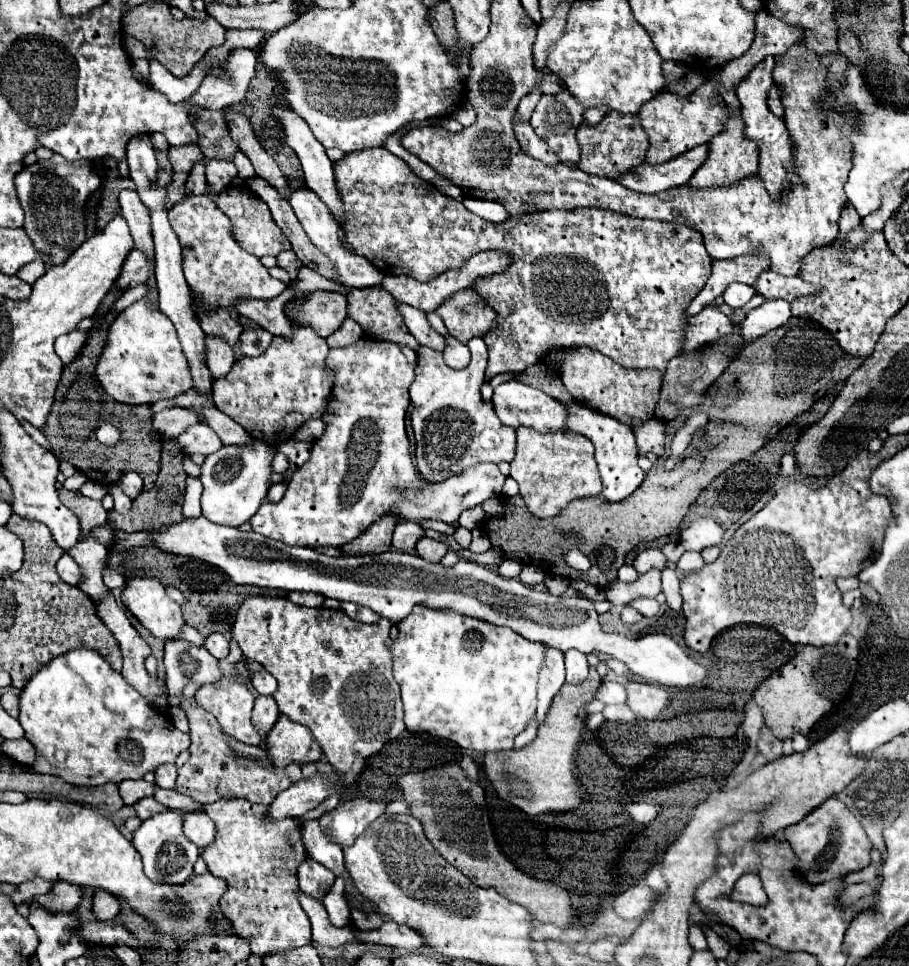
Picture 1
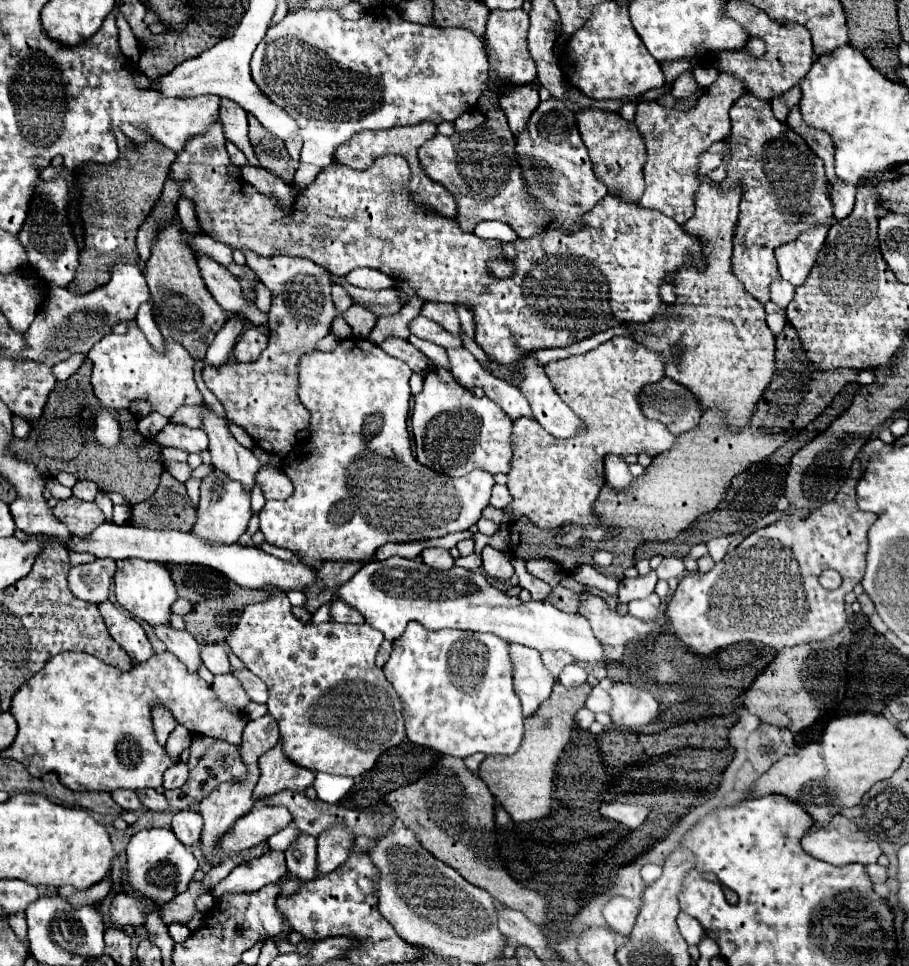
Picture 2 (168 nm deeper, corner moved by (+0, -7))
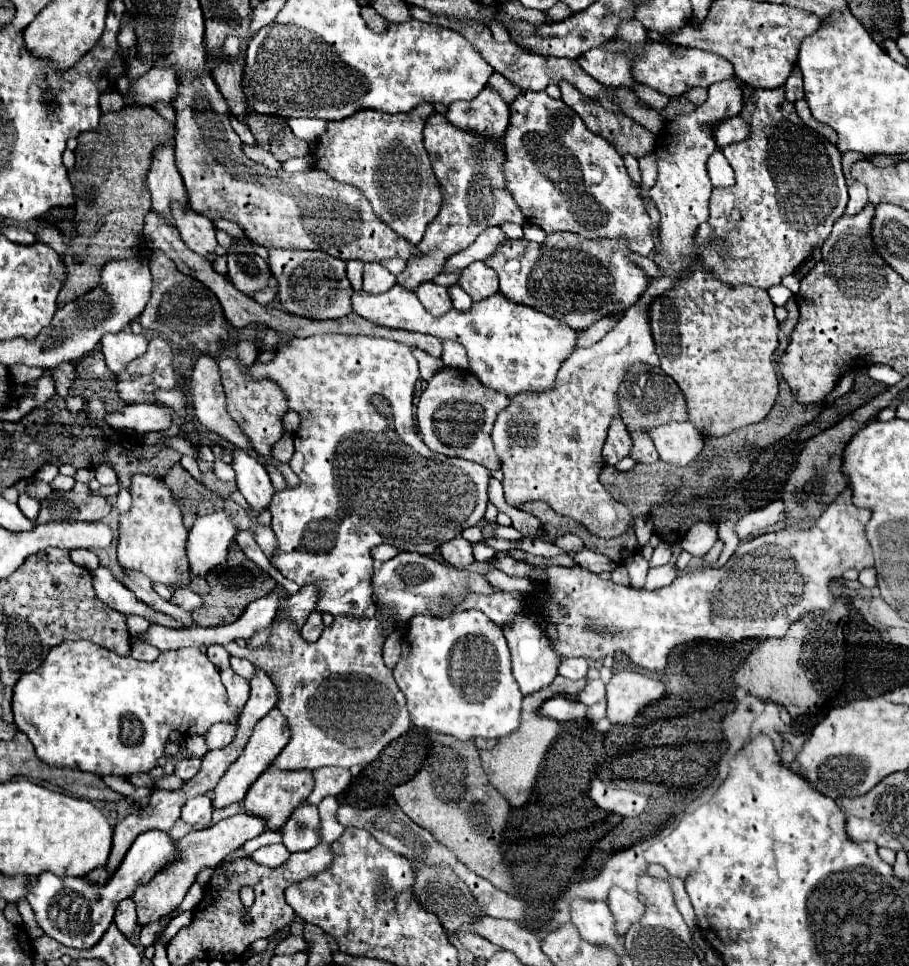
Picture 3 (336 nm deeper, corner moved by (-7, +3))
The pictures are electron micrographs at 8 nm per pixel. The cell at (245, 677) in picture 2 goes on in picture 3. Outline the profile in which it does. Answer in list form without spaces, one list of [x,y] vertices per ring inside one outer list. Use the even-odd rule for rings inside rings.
[[[231,658],[231,668],[233,668],[239,676],[243,676],[243,678],[247,678],[247,680],[251,680],[251,678],[253,678],[253,672],[255,672],[255,666],[253,666],[247,658]]]

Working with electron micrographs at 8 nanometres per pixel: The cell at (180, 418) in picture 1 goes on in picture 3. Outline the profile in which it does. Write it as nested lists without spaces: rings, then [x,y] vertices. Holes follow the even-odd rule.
[[[199,356],[193,364],[193,370],[191,370],[191,376],[189,376],[189,396],[191,396],[191,404],[193,404],[193,414],[197,418],[197,422],[201,426],[205,426],[207,430],[219,434],[221,438],[225,438],[227,442],[231,442],[233,446],[245,450],[247,454],[251,454],[253,458],[257,458],[269,472],[271,476],[271,482],[277,486],[277,490],[283,490],[285,488],[285,480],[283,476],[279,474],[279,470],[275,466],[269,466],[263,462],[261,456],[257,456],[257,452],[249,446],[249,440],[243,436],[243,432],[239,430],[239,426],[235,426],[235,422],[231,420],[231,416],[225,412],[225,394],[223,394],[223,384],[221,384],[221,374],[219,374],[219,366],[217,362],[211,358],[211,356]]]

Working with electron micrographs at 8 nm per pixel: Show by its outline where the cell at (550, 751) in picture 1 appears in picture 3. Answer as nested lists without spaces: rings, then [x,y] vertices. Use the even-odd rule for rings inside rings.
[[[557,676],[555,682],[551,682],[551,686],[535,692],[535,694],[529,694],[523,698],[523,710],[521,710],[521,724],[515,732],[511,732],[509,736],[501,738],[497,742],[495,748],[491,750],[481,750],[481,764],[483,764],[483,770],[485,774],[489,776],[489,782],[491,786],[495,786],[503,796],[505,800],[511,804],[511,806],[521,806],[527,802],[529,794],[531,794],[531,786],[533,786],[533,780],[541,768],[541,762],[543,762],[543,756],[545,752],[549,750],[549,746],[553,744],[553,740],[557,738],[557,734],[561,732],[561,726],[557,720],[551,720],[551,718],[545,718],[545,716],[539,716],[539,708],[541,704],[547,700],[547,698],[553,698],[555,694],[561,694],[561,696],[569,696],[569,698],[577,698],[579,690],[583,690],[587,680],[567,680],[563,676]]]

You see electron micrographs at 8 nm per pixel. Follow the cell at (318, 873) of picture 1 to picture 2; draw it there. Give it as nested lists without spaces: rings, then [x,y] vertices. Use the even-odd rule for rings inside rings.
[[[300,832],[298,840],[288,846],[286,854],[286,866],[288,872],[298,876],[302,882],[314,880],[316,878],[316,838],[310,834]]]

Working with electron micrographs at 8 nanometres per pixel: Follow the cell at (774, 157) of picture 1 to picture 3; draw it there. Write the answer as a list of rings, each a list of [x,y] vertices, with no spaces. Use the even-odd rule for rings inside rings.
[[[783,86],[775,90],[753,90],[741,110],[741,116],[749,122],[753,134],[743,142],[735,142],[723,148],[725,158],[735,170],[737,182],[733,188],[713,190],[709,200],[709,220],[717,230],[715,244],[703,246],[699,256],[703,268],[729,286],[749,284],[769,290],[771,286],[781,284],[783,276],[793,274],[797,266],[801,266],[811,256],[811,250],[821,248],[823,240],[831,234],[833,222],[845,214],[849,196],[841,170],[839,148],[803,124],[803,120],[795,114],[795,106],[785,100]],[[735,208],[741,212],[741,222],[731,226],[729,216]]]

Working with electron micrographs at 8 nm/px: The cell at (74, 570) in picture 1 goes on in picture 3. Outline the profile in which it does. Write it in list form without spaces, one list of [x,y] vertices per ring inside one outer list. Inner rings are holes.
[[[99,566],[93,572],[93,586],[95,586],[97,596],[121,614],[139,614],[139,616],[149,618],[151,624],[159,624],[165,628],[187,628],[181,622],[175,622],[175,618],[167,618],[165,614],[157,614],[157,610],[151,610],[151,606],[137,600],[129,588],[125,588],[121,582],[117,582],[113,578],[109,568]]]

